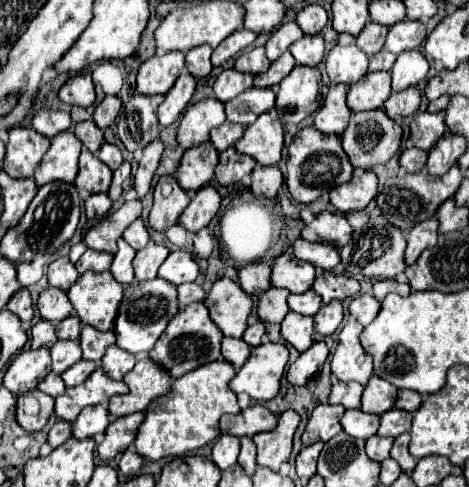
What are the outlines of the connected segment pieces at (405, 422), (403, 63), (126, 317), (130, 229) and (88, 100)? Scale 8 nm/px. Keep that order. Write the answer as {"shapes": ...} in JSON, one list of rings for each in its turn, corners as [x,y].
{"shapes":[[[[391,408],[389,412],[381,414],[381,426],[379,426],[377,434],[379,436],[393,436],[393,438],[397,438],[399,434],[411,430],[411,418],[413,418],[413,414],[397,410],[397,408]]],[[[407,50],[401,52],[393,64],[391,78],[393,78],[393,90],[401,92],[409,86],[419,84],[429,72],[429,62],[419,50]]],[[[153,278],[147,282],[133,282],[123,296],[123,302],[119,306],[119,314],[115,320],[115,336],[117,336],[117,346],[143,356],[153,348],[153,342],[163,334],[165,326],[169,320],[179,312],[179,302],[177,302],[177,290],[171,282],[163,282],[161,278]]],[[[137,218],[137,222],[133,222],[131,226],[127,226],[127,230],[123,232],[123,238],[125,238],[135,250],[145,248],[147,242],[149,242],[149,232],[147,232],[143,220]]],[[[79,72],[71,76],[59,90],[59,100],[67,104],[77,104],[77,106],[91,106],[95,100],[95,90],[91,82],[89,72]]]]}

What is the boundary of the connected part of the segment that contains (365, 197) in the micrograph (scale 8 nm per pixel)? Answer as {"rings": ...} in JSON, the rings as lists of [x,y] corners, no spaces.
{"rings":[[[373,172],[355,174],[351,180],[329,192],[331,204],[339,212],[363,210],[377,196],[377,176]]]}

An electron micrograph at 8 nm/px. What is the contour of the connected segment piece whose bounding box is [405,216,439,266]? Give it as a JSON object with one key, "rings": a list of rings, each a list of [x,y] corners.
{"rings":[[[433,216],[433,218],[427,218],[425,222],[419,222],[417,226],[413,226],[413,230],[405,234],[407,238],[405,264],[407,266],[415,264],[425,248],[433,248],[437,244],[437,228],[439,228],[439,222]]]}

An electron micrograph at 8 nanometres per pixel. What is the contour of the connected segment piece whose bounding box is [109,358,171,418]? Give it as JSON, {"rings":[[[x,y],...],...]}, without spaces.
{"rings":[[[151,358],[137,362],[135,368],[125,374],[123,382],[129,386],[129,394],[109,398],[109,414],[117,418],[147,410],[155,398],[161,398],[171,390],[169,374],[165,374]]]}

